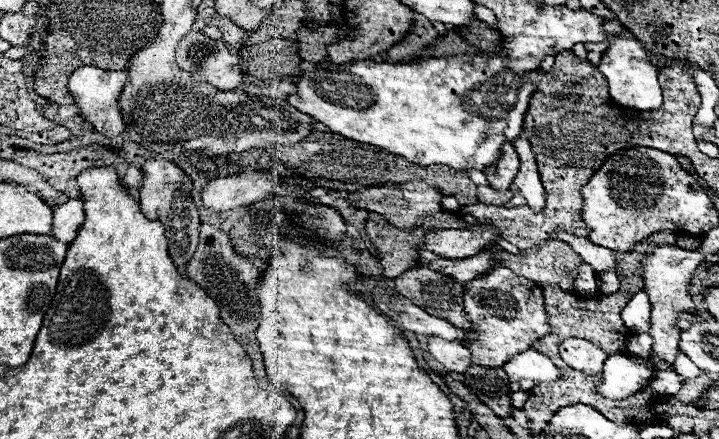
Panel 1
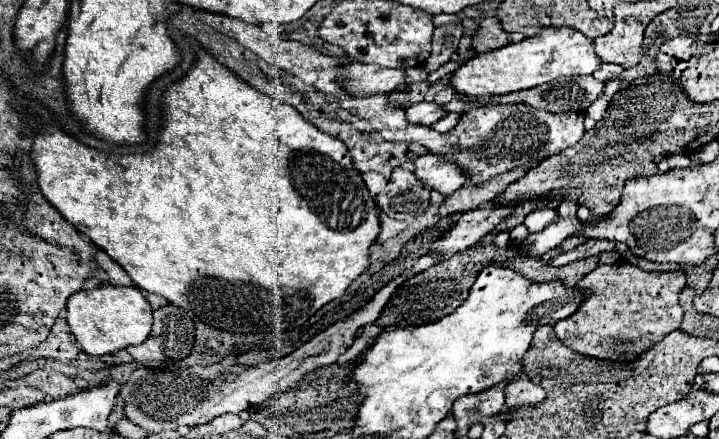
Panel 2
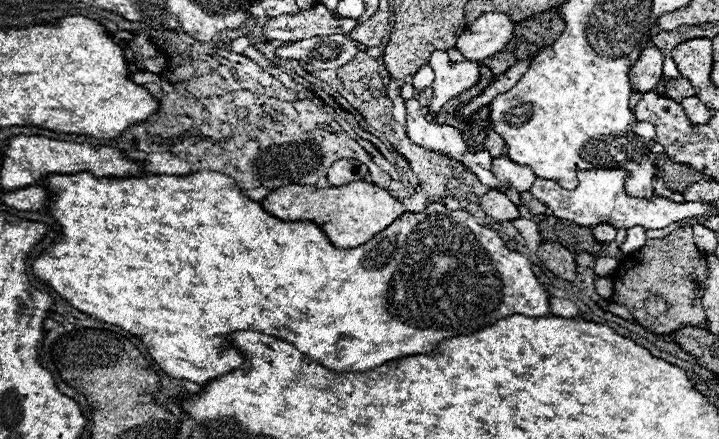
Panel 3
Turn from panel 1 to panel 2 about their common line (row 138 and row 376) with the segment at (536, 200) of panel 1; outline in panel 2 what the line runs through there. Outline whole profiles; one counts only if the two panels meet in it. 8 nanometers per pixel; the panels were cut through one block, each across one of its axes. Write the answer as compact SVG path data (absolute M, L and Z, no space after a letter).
M526 374L514 376L514 380L510 380L510 384L506 386L506 406L508 408L516 408L520 404L540 404L544 396L546 392L540 386L532 384Z

